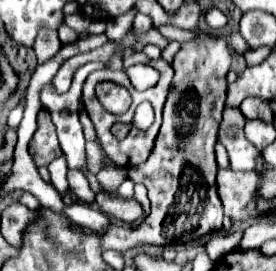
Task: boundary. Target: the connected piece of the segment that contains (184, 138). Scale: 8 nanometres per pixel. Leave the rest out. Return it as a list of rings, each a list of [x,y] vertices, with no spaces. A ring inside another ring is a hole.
[[[200,37],[192,43],[184,43],[182,51],[176,53],[172,67],[174,67],[174,79],[168,98],[163,108],[163,120],[159,130],[160,135],[156,139],[154,151],[148,157],[146,163],[128,170],[129,178],[134,183],[142,183],[147,189],[148,199],[152,201],[152,211],[146,219],[142,219],[138,225],[130,227],[130,229],[120,229],[120,225],[112,225],[106,233],[102,233],[102,241],[104,241],[104,249],[114,249],[114,251],[128,251],[132,247],[140,247],[140,245],[174,245],[174,243],[188,243],[188,241],[196,241],[208,233],[214,233],[218,229],[222,229],[222,201],[218,197],[216,191],[216,155],[214,155],[214,145],[216,139],[220,139],[220,143],[226,147],[228,157],[230,157],[230,167],[234,171],[254,171],[256,167],[256,159],[260,157],[258,149],[244,137],[244,125],[246,125],[246,117],[242,115],[242,111],[238,111],[238,107],[226,107],[226,109],[234,109],[234,111],[226,111],[224,119],[220,123],[222,117],[222,109],[226,103],[226,91],[228,91],[228,81],[226,75],[230,71],[230,49],[226,45],[224,39],[220,37]],[[184,89],[196,89],[196,93],[200,95],[198,101],[198,121],[196,125],[188,131],[188,133],[178,133],[174,129],[174,123],[178,123],[178,117],[174,117],[176,113],[176,102]]]

